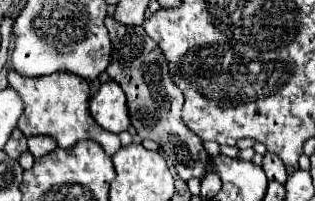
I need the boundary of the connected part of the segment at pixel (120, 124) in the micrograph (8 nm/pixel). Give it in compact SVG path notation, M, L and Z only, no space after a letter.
M110 80L90 98L92 118L108 132L120 134L130 128L130 116L126 108L126 94L118 82Z

